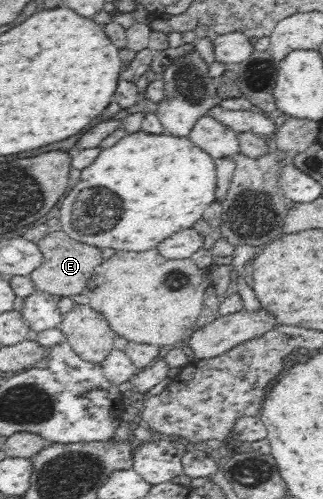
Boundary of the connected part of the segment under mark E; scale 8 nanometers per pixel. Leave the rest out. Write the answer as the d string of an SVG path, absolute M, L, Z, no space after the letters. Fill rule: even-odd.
M59 228L52 229L37 242L42 251L43 262L29 277L38 292L58 295L61 297L83 294L91 279L94 269L104 261L102 249L74 240Z

